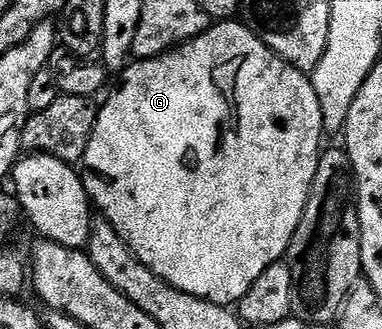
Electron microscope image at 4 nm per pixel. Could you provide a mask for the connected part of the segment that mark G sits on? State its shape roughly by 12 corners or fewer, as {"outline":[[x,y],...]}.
{"outline":[[236,19],[133,60],[82,162],[170,288],[232,307],[316,178],[311,76]]}

